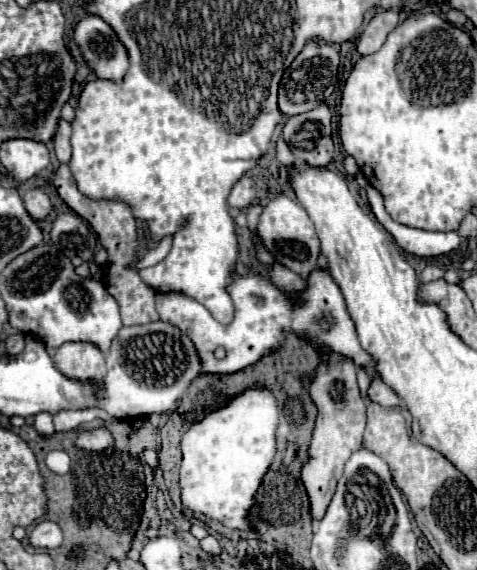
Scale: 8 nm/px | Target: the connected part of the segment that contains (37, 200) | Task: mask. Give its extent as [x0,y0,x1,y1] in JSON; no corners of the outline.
[24,188,52,220]

